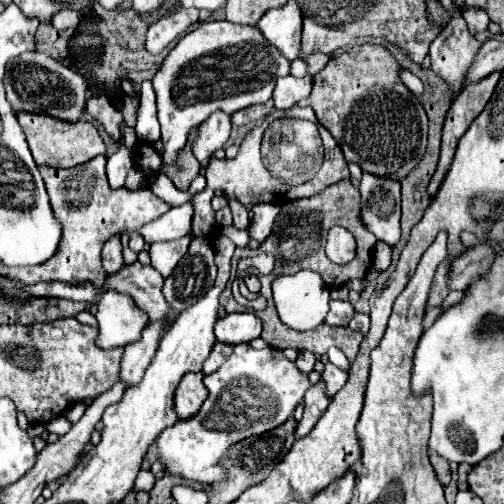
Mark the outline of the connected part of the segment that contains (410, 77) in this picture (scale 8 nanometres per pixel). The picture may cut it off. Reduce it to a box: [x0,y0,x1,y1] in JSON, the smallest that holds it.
[402,71,424,97]

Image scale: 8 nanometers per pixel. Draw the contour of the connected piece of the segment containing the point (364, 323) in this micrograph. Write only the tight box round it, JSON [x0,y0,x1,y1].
[350,313,370,335]

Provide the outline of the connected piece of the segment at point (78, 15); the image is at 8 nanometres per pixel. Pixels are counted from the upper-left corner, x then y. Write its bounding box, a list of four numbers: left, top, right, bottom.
[52,9,84,29]

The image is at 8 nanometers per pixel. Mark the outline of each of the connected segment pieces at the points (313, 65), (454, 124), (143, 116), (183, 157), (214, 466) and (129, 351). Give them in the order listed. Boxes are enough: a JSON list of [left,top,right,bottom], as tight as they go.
[[302,52,330,76],[428,71,500,197],[135,80,161,143],[168,135,200,191],[156,343,310,485],[120,315,170,387]]

